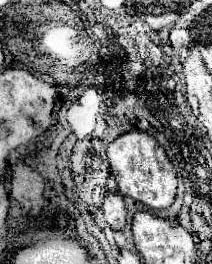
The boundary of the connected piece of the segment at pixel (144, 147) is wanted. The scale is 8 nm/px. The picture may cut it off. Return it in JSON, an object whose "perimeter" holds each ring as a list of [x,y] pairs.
{"perimeter":[[[138,130],[118,136],[108,146],[108,162],[110,174],[116,178],[118,190],[124,196],[138,200],[152,210],[166,210],[174,204],[178,185],[177,175],[172,162],[168,160],[166,152],[162,150],[154,136]]]}

